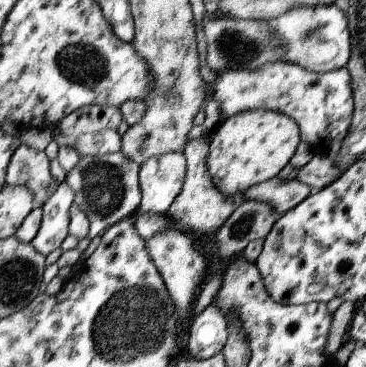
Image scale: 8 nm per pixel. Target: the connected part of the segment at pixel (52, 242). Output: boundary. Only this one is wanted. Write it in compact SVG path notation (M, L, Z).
M63 181L42 206L42 221L30 242L36 251L48 255L62 245L68 235L69 207L74 201L72 186Z

